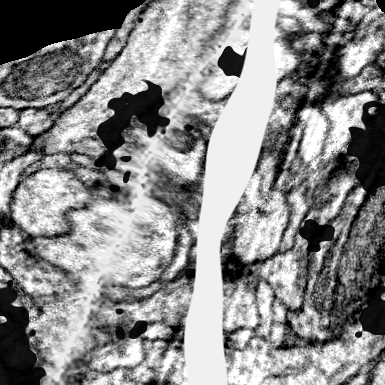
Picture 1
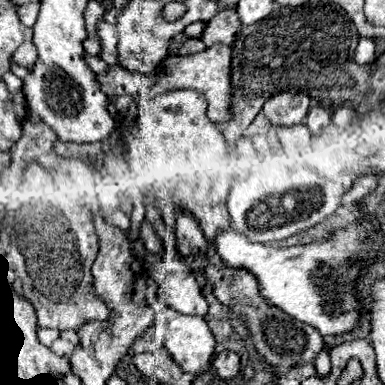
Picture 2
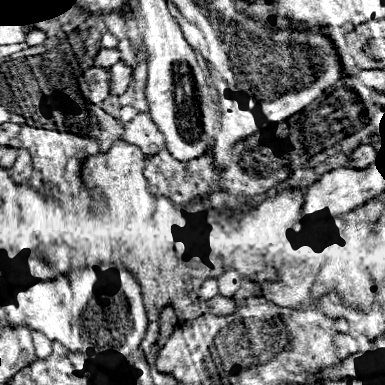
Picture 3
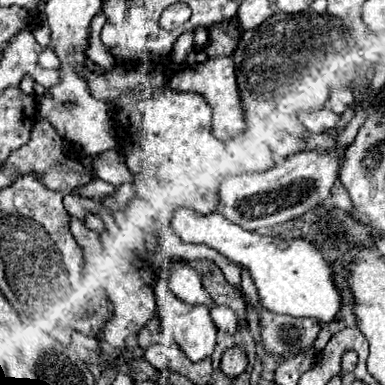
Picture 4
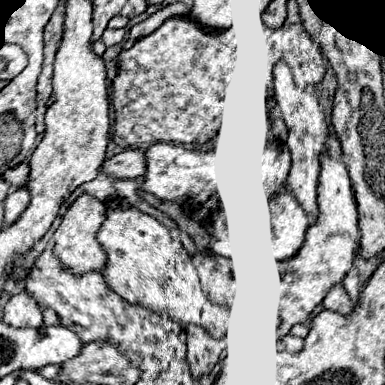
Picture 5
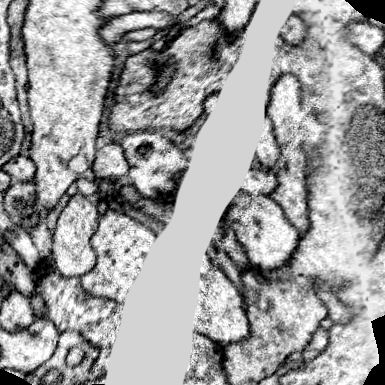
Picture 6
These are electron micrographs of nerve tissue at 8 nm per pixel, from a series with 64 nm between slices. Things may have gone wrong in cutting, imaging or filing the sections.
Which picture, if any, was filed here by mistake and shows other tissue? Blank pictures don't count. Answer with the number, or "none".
none

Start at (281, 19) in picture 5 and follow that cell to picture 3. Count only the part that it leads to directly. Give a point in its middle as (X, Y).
(364, 155)

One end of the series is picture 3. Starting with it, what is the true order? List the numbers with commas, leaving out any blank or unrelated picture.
3, 2, 4, 1, 6, 5

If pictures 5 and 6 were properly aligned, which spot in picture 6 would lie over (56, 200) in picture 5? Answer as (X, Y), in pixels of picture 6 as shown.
(57, 193)

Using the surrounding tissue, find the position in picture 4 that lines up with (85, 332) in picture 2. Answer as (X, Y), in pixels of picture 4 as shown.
(86, 324)

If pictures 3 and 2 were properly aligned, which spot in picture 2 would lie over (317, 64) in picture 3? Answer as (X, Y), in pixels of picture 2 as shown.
(338, 324)

